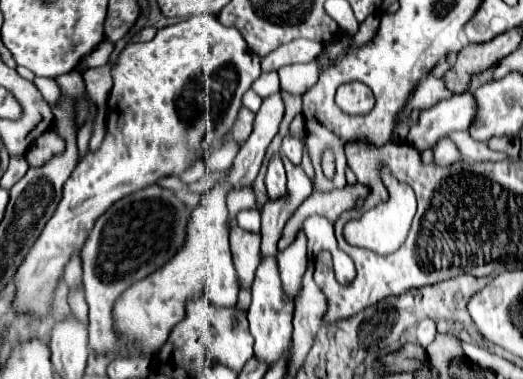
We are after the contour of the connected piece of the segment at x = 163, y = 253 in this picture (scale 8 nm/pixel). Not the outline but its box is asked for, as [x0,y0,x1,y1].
[81,184,189,356]

